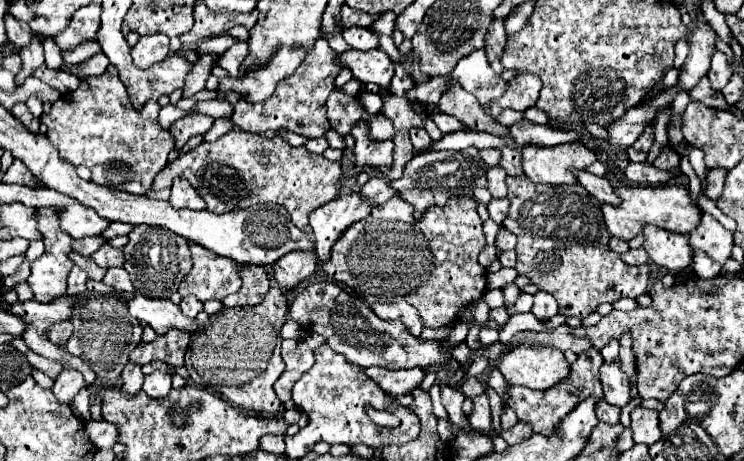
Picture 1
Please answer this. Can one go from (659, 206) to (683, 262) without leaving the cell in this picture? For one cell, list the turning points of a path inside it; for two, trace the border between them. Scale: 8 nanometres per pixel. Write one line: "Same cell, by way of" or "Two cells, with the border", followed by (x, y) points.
Two cells, with the border (642, 233), (645, 226), (655, 225), (663, 227), (665, 230), (669, 230), (669, 232), (688, 235)

